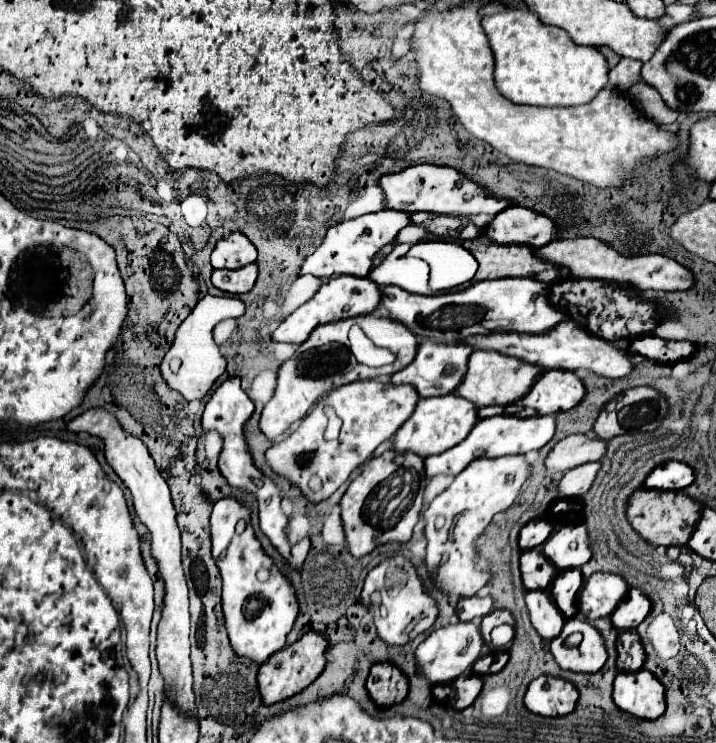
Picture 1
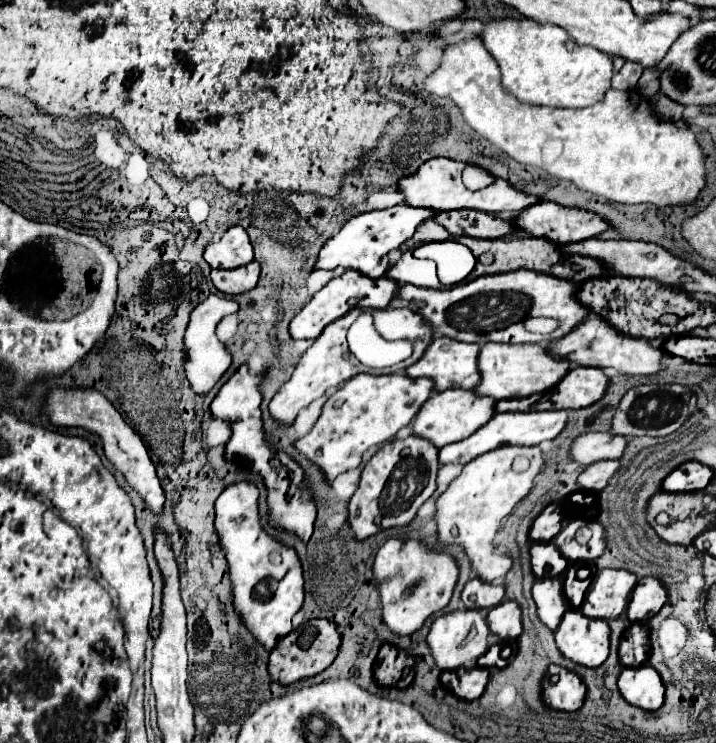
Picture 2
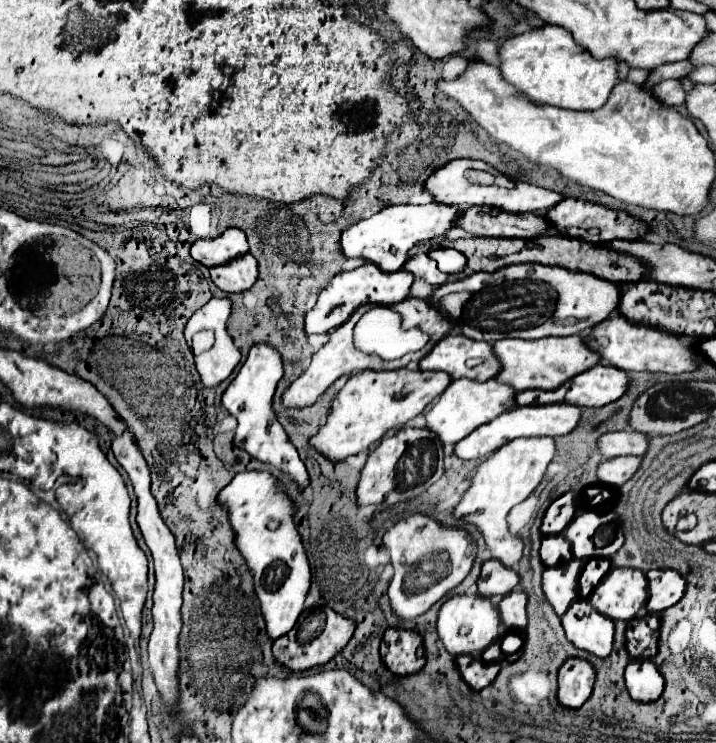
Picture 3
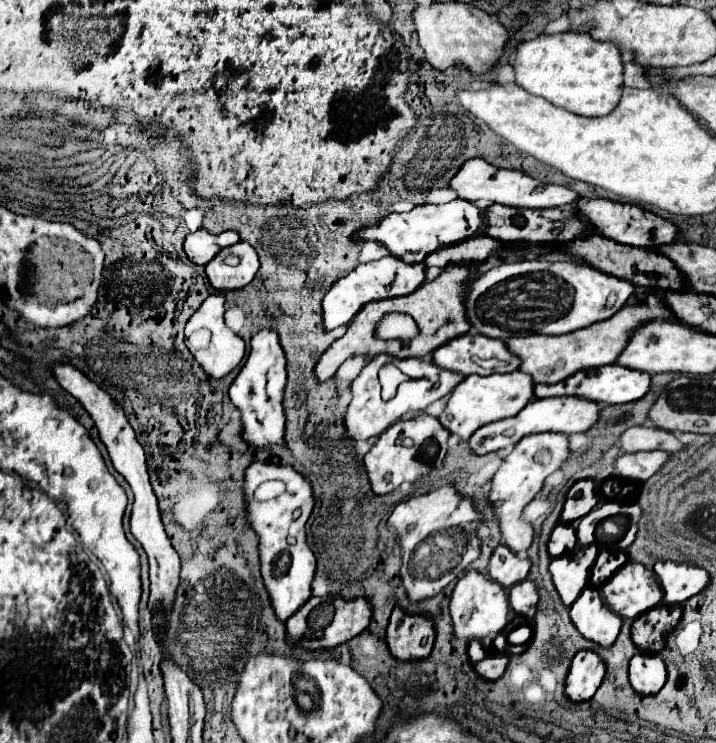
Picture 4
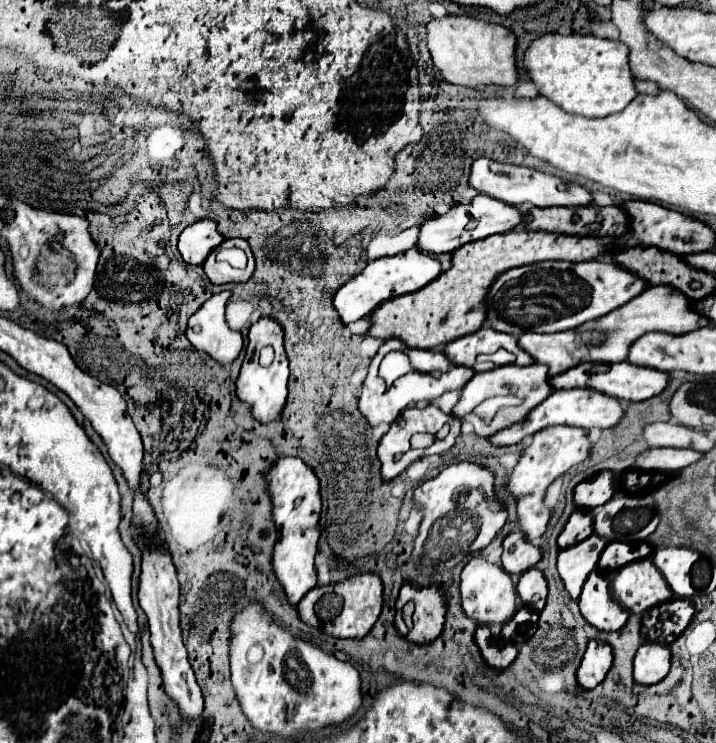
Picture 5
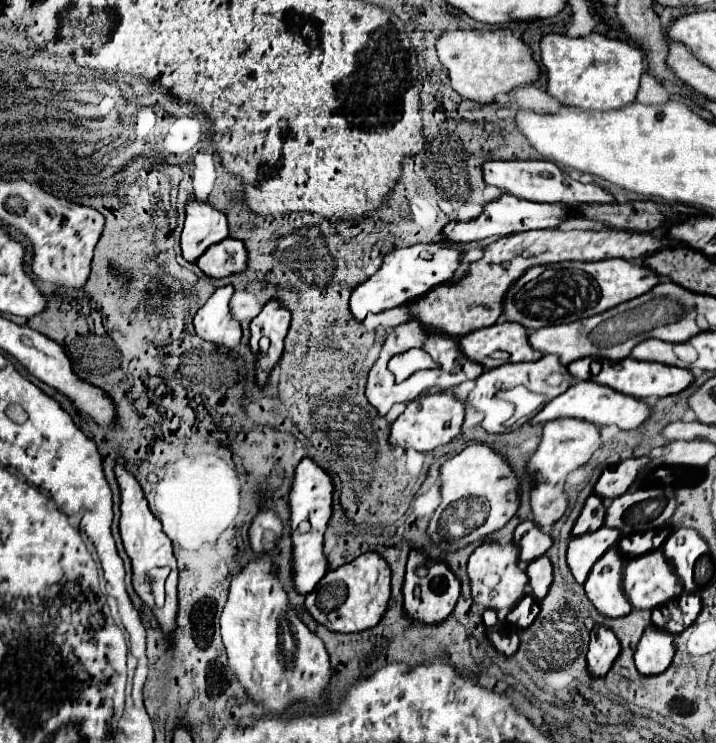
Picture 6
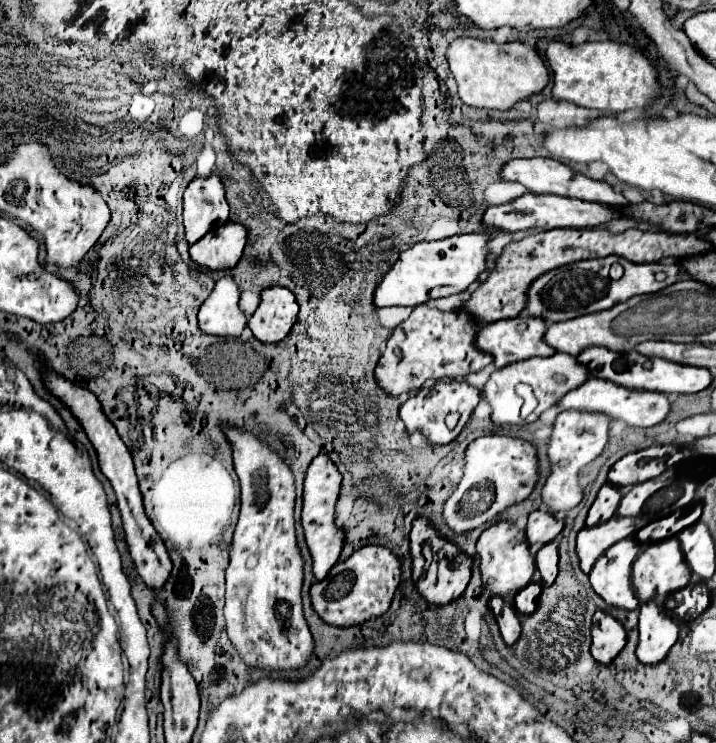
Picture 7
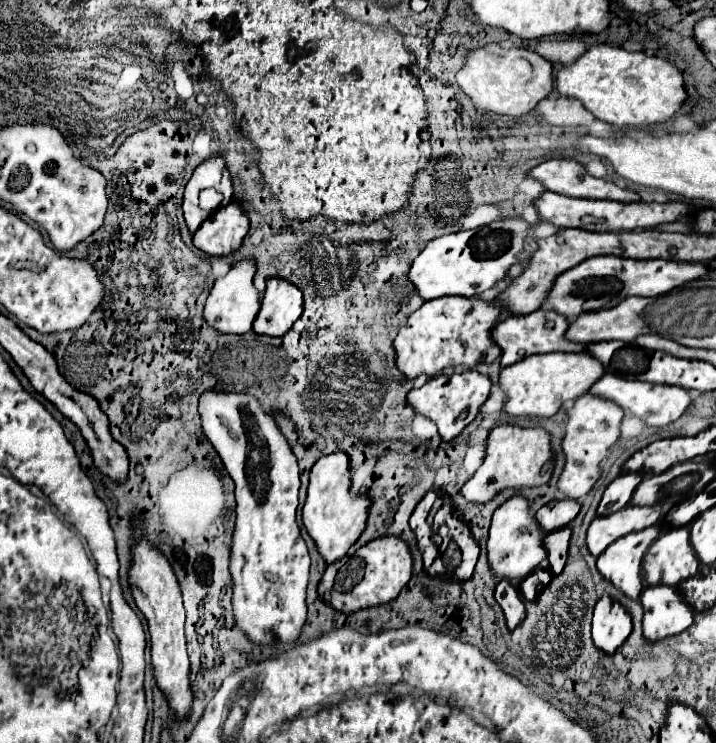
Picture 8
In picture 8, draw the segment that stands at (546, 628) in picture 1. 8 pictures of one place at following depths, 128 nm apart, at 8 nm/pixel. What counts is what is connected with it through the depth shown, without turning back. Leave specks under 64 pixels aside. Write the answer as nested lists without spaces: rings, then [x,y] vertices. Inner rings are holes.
[[[626,506],[616,514],[600,516],[590,524],[586,532],[586,548],[594,558],[598,558],[614,540],[630,532],[654,526],[660,522],[660,518],[660,506]]]

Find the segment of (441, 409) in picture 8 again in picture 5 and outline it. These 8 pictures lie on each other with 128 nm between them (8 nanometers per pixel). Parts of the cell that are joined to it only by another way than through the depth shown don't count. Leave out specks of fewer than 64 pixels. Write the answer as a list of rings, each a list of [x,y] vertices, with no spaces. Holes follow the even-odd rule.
[[[430,404],[430,406],[426,406],[426,408],[408,408],[408,410],[404,410],[404,412],[394,420],[394,424],[390,426],[390,430],[382,436],[382,440],[380,440],[380,444],[378,444],[378,460],[380,460],[380,464],[382,464],[382,470],[380,470],[382,480],[384,480],[384,482],[390,482],[390,480],[394,480],[396,476],[400,476],[412,462],[416,462],[416,460],[420,460],[420,458],[424,458],[424,456],[442,454],[442,452],[450,450],[450,448],[454,446],[454,440],[458,438],[458,434],[460,434],[460,420],[454,418],[454,416],[450,416],[450,414],[440,412],[434,404]],[[446,424],[450,426],[450,432],[448,432],[448,436],[446,436],[444,440],[434,440],[434,444],[428,446],[428,448],[424,448],[424,450],[412,450],[412,448],[410,448],[410,438],[412,438],[412,434],[418,434],[418,432],[438,434],[440,428],[446,426]]]

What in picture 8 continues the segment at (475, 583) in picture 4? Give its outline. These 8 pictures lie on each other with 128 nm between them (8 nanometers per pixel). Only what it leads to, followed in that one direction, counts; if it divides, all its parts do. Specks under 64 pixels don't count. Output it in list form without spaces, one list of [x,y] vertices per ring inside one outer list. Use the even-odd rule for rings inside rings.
[[[514,496],[494,512],[492,526],[488,532],[486,552],[488,552],[488,564],[490,564],[492,572],[500,580],[508,580],[508,582],[518,582],[518,580],[522,582],[546,558],[546,550],[544,550],[542,538],[540,538],[540,528],[536,524],[534,516],[530,516],[526,498]]]

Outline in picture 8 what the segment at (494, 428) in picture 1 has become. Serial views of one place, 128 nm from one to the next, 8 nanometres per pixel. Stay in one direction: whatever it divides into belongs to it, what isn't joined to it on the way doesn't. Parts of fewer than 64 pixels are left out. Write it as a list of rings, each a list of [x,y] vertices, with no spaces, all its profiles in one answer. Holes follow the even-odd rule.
[[[604,374],[588,390],[588,394],[604,396],[606,400],[612,400],[612,402],[620,404],[620,408],[624,408],[624,412],[630,412],[630,414],[638,416],[640,420],[644,420],[648,426],[656,426],[656,428],[662,428],[662,426],[678,420],[684,414],[684,410],[688,408],[688,404],[690,404],[688,390],[684,390],[684,388],[648,384],[648,382],[638,382],[638,380],[624,380],[624,378],[618,378],[614,374]]]

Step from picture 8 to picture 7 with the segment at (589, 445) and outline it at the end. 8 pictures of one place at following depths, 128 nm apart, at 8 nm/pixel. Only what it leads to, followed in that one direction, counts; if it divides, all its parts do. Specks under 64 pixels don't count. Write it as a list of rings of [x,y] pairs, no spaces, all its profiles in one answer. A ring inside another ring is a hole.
[[[564,410],[558,414],[548,442],[550,476],[542,488],[542,506],[548,512],[564,514],[582,500],[582,488],[578,486],[578,472],[582,466],[590,464],[594,458],[602,454],[608,442],[608,422],[610,418],[604,414],[588,414],[578,410],[568,410],[568,412]]]

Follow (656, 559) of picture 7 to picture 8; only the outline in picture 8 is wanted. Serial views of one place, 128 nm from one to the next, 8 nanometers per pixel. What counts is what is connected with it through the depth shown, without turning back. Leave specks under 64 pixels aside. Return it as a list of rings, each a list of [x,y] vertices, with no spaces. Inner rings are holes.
[[[688,526],[666,530],[652,542],[642,560],[646,584],[676,586],[698,572],[700,562],[690,546],[688,530]]]

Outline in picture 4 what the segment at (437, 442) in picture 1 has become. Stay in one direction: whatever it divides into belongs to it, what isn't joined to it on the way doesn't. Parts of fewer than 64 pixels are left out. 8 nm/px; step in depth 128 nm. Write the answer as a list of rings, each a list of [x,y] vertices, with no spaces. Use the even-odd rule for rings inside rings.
[[[508,372],[508,374],[490,374],[490,376],[466,376],[448,398],[444,412],[438,416],[440,424],[448,428],[450,434],[458,436],[460,440],[468,440],[474,430],[480,426],[516,416],[530,400],[532,400],[532,378],[524,372]]]

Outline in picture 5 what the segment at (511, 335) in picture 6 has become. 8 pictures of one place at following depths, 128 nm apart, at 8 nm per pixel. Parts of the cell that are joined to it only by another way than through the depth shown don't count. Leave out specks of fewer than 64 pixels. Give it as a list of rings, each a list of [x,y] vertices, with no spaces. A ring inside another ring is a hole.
[[[488,326],[480,328],[474,334],[468,334],[464,338],[456,338],[454,342],[448,342],[444,346],[444,354],[450,362],[458,366],[472,368],[474,372],[484,372],[492,370],[494,364],[478,364],[476,356],[480,354],[494,354],[498,348],[506,348],[508,352],[516,354],[516,364],[518,366],[528,366],[532,364],[532,356],[528,356],[516,342],[514,336],[508,336],[504,332],[496,332]]]

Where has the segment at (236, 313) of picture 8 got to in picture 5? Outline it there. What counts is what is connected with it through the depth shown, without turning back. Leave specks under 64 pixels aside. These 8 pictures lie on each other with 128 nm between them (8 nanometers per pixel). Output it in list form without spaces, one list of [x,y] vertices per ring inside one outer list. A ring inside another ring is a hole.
[[[218,292],[204,302],[188,320],[186,336],[196,350],[206,352],[220,366],[232,364],[242,350],[242,334],[230,330],[224,320],[224,306],[230,292]]]

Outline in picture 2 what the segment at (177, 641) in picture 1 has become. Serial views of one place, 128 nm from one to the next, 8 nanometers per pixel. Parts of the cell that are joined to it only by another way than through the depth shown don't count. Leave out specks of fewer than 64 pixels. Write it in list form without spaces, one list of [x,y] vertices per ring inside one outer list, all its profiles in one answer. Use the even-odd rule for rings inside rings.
[[[70,388],[70,390],[52,390],[44,412],[50,416],[54,426],[64,426],[64,428],[82,428],[90,434],[100,436],[102,446],[104,446],[104,454],[106,458],[114,464],[114,468],[118,472],[122,472],[122,476],[126,478],[126,482],[142,496],[146,508],[152,514],[160,514],[164,510],[164,490],[160,484],[160,478],[156,474],[156,466],[150,460],[148,448],[144,446],[142,438],[126,424],[126,420],[122,418],[122,414],[112,406],[112,402],[108,402],[100,392],[88,388],[88,390],[80,390],[80,388]]]

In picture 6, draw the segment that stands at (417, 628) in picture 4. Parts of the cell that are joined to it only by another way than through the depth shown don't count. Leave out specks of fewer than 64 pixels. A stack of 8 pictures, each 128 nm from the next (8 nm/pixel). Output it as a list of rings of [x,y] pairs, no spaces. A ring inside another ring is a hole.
[[[410,552],[402,594],[404,594],[404,614],[406,614],[406,618],[428,624],[428,626],[436,626],[436,624],[444,622],[450,616],[450,612],[454,610],[456,600],[460,596],[460,582],[456,580],[456,576],[450,572],[450,568],[444,562],[426,562],[426,558],[420,552]],[[424,564],[428,566],[428,574],[418,576],[416,570]]]

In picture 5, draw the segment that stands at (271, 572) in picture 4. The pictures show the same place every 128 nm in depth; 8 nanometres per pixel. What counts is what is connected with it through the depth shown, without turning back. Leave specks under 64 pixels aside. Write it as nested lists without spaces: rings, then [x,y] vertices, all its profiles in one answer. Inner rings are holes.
[[[292,456],[278,458],[264,474],[264,480],[268,496],[272,500],[272,520],[274,524],[280,524],[280,538],[274,544],[272,552],[272,568],[284,588],[286,600],[296,606],[298,600],[304,598],[316,586],[314,556],[320,538],[320,482],[310,466],[306,466],[300,458]]]

